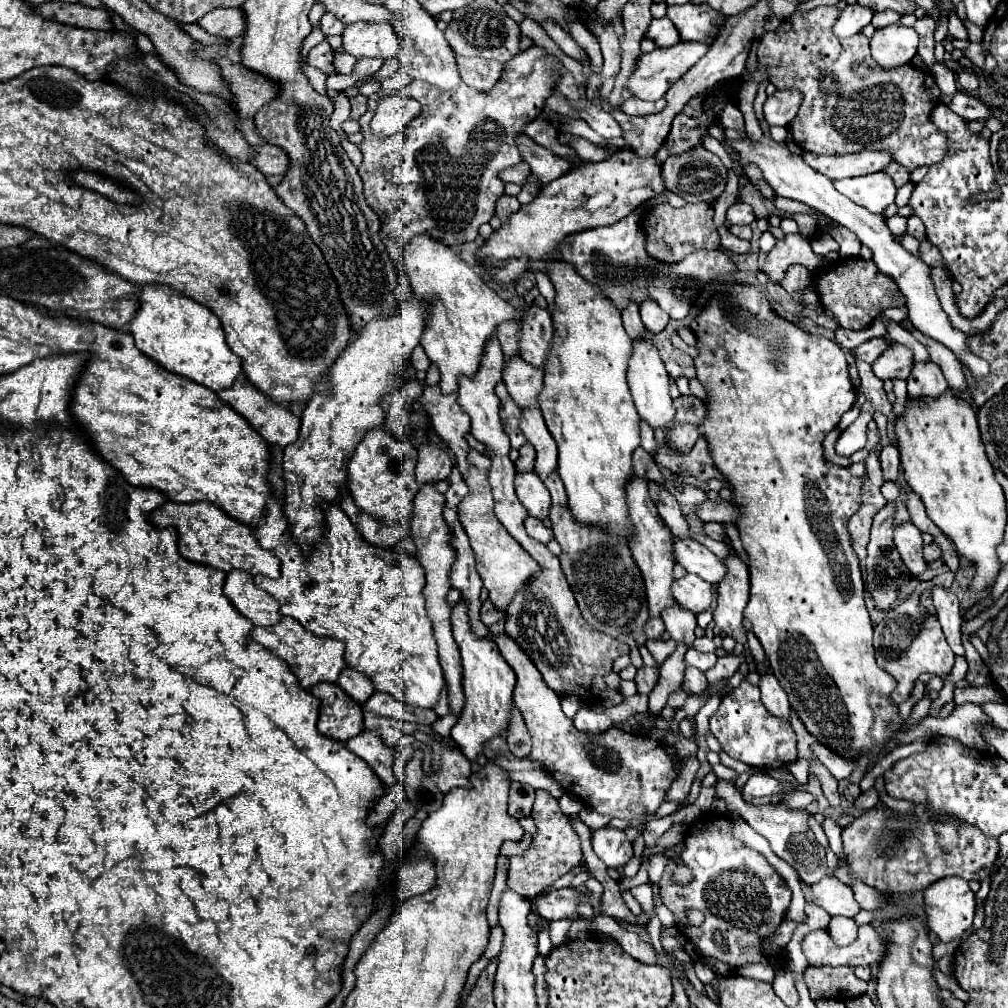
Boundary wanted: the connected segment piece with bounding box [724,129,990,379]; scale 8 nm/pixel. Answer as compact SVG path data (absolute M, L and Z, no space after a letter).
M724 129L728 143L734 147L734 151L740 153L740 161L742 165L748 163L756 163L762 169L762 175L766 179L766 183L780 195L780 197L788 197L788 199L796 199L800 203L806 203L810 207L814 207L816 211L820 211L822 215L826 215L828 219L848 227L850 231L854 231L860 239L862 245L866 245L872 255L874 255L874 263L878 265L878 269L892 277L894 283L898 285L900 293L906 297L906 307L908 307L908 319L912 321L912 325L926 337L940 341L942 345L946 345L958 359L960 363L972 373L974 379L986 379L990 375L990 365L986 359L978 357L970 345L968 345L968 335L962 333L960 329L956 329L946 311L940 305L940 299L936 295L936 287L930 275L930 265L926 265L920 257L912 255L910 251L906 251L892 235L892 231L886 225L886 219L882 215L874 215L868 209L856 205L854 201L850 201L848 197L844 197L842 193L836 191L832 179L824 177L822 173L816 173L810 165L806 165L802 161L800 155L794 155L788 151L788 147L784 143L776 143L772 139L762 137L756 145L752 145L752 141L748 137L744 137L744 141L740 141L740 137L736 137L736 133L728 133L728 129Z

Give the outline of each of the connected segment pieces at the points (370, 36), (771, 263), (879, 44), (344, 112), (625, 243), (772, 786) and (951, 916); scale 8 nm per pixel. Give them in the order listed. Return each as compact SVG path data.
M352 23L342 33L342 49L354 57L390 59L398 55L398 35L392 25Z
M798 233L794 235L784 235L784 239L778 239L774 249L766 255L764 267L760 273L764 273L772 283L782 283L786 277L786 271L790 265L800 263L804 265L810 273L814 273L816 267L824 267L826 261L824 257L816 255L806 239L802 239Z
M900 23L878 29L870 39L870 49L874 61L884 69L894 69L906 65L916 55L918 35L912 27Z
M340 93L336 99L334 99L334 113L332 113L332 129L338 133L338 135L344 135L342 131L342 121L346 121L350 115L350 101L344 93Z
M630 213L628 217L620 219L618 223L610 225L610 227L600 227L600 229L590 229L584 233L578 233L576 237L568 237L568 241L564 241L564 245L560 247L562 259L566 263L570 263L586 281L598 285L600 293L610 299L620 311L626 309L630 303L634 305L642 305L646 299L652 299L660 305L660 309L664 309L672 319L684 319L694 301L700 297L702 285L710 283L712 279L720 277L720 275L734 275L738 271L736 263L730 259L728 253L724 253L722 249L696 249L694 253L690 253L686 259L676 261L676 263L664 263L654 259L648 251L646 251L646 237L644 232L643 220L638 213Z
M752 775L742 789L744 799L766 797L766 795L772 795L772 793L776 793L776 779L768 777L768 775Z
M944 877L936 883L932 883L924 891L924 905L926 905L924 909L926 909L928 929L932 933L936 933L936 937L942 943L952 943L958 939L962 941L964 933L968 933L972 929L972 919L974 919L974 911L976 911L976 897L964 879Z

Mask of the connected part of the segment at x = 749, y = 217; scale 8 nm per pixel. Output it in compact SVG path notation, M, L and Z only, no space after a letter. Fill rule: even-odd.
M734 203L728 211L726 211L726 219L730 225L752 225L756 221L754 209L748 203Z

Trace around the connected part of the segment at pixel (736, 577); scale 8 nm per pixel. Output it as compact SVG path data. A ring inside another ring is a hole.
M740 557L726 559L728 577L718 585L718 607L714 609L714 625L722 635L732 637L736 643L748 643L744 621L744 609L748 605L750 593L750 573L748 565Z

